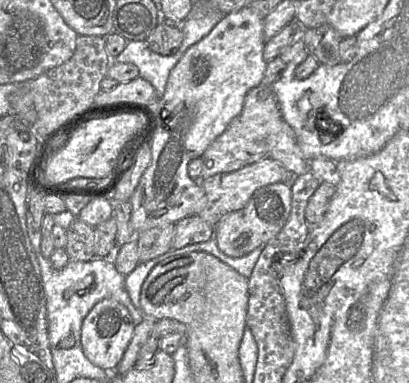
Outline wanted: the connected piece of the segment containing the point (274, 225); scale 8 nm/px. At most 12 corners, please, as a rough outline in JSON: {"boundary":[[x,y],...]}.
{"boundary":[[279,182],[225,215],[214,238],[240,258],[266,245],[291,212],[292,190]]}

